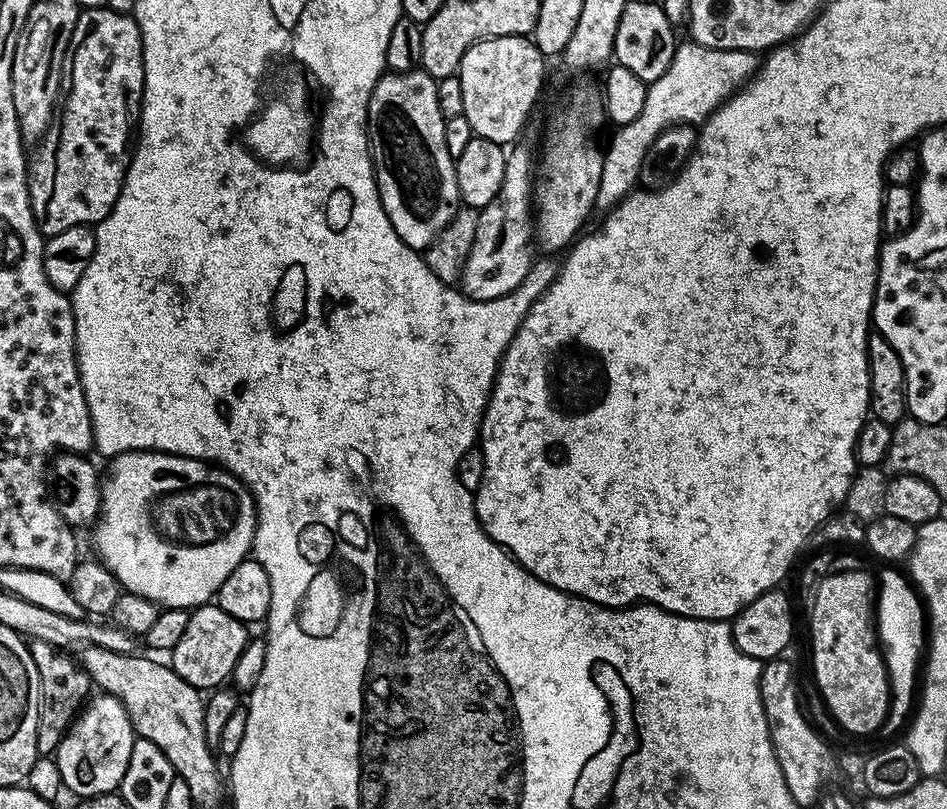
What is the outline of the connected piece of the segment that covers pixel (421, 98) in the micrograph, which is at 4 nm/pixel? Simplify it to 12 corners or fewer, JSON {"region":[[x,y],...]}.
{"region":[[385,71],[368,147],[390,226],[428,248],[462,207],[437,80]]}

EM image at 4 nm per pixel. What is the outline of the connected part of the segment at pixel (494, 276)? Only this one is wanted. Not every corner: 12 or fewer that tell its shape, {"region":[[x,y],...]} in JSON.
{"region":[[534,152],[507,153],[459,287],[510,294],[532,271]]}

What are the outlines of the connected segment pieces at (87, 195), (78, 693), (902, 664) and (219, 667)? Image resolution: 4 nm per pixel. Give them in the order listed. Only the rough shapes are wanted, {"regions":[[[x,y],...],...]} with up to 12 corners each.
{"regions":[[[81,11],[28,160],[45,238],[101,224],[144,102],[135,15]],[[28,644],[38,670],[36,751],[52,756],[94,685],[67,651]],[[878,576],[876,629],[893,691],[912,686],[924,636],[919,595]],[[215,603],[189,615],[170,667],[190,686],[231,677],[249,629]]]}

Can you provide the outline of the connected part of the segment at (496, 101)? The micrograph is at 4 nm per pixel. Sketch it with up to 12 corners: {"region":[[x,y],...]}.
{"region":[[527,36],[470,46],[458,75],[473,133],[519,138],[544,88]]}

